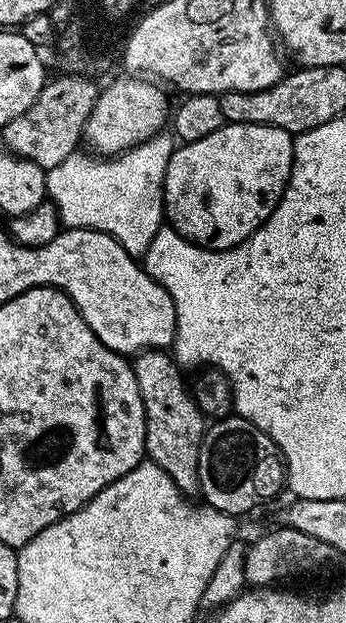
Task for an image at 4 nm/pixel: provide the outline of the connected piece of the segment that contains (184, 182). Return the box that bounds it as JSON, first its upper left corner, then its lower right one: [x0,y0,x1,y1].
[164,122,293,252]

